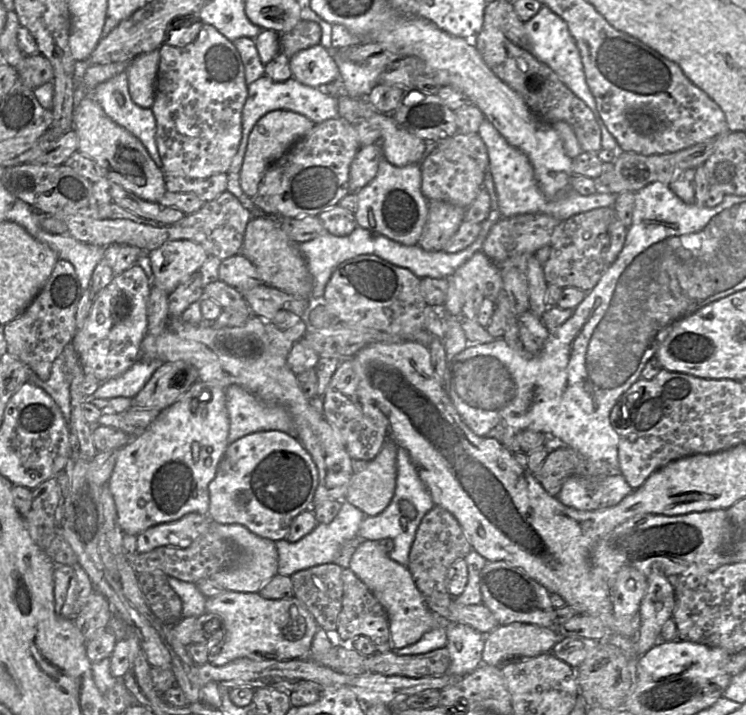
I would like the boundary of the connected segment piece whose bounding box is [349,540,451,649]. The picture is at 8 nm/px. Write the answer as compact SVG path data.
M361 540L349 568L364 582L385 608L390 624L392 649L401 649L418 642L428 631L451 623L430 610L407 568L392 560L377 540Z

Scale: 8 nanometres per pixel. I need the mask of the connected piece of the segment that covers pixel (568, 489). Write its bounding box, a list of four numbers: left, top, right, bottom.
[556,474,633,511]

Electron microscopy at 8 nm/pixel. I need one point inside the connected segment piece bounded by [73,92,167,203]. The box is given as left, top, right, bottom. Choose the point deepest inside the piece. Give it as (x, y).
(124, 160)

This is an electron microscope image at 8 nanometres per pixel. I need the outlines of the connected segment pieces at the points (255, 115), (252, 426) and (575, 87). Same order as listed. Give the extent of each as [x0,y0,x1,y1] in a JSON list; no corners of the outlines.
[[226,75,338,216],[226,385,297,444],[524,6,618,151]]

